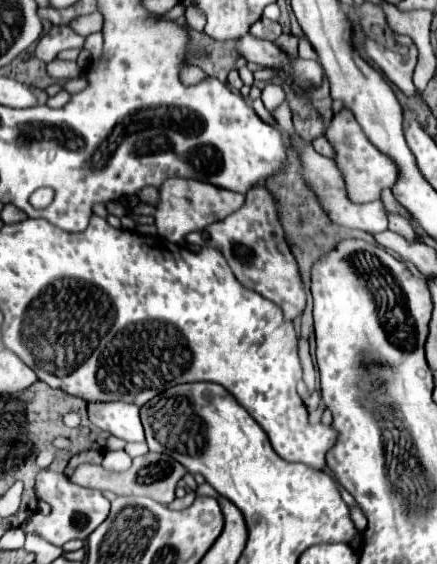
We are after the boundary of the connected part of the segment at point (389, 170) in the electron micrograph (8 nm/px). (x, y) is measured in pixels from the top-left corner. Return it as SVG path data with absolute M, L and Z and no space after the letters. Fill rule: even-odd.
M342 108L340 114L336 114L332 118L332 128L330 132L326 132L326 140L332 144L334 148L334 162L344 178L344 186L346 186L346 194L350 198L350 202L354 204L366 204L372 200L380 198L380 192L384 188L390 188L396 182L396 166L392 160L388 160L388 156L380 154L364 136L364 132L360 130L360 124L352 118L352 112Z

